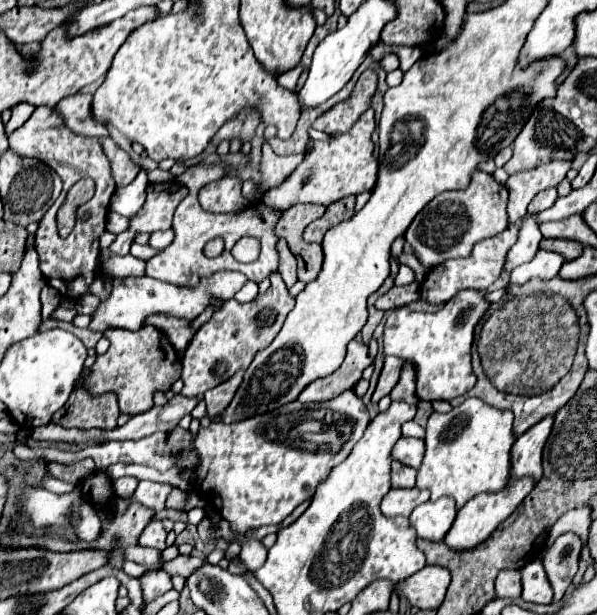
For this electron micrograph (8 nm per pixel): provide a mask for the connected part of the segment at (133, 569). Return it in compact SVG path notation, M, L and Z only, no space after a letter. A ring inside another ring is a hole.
M129 559L123 561L123 571L125 571L127 575L131 575L131 577L139 577L139 575L143 575L145 569L159 569L159 567L157 567L157 565L155 565L155 567L145 567L145 565L133 563L133 561L129 561Z

